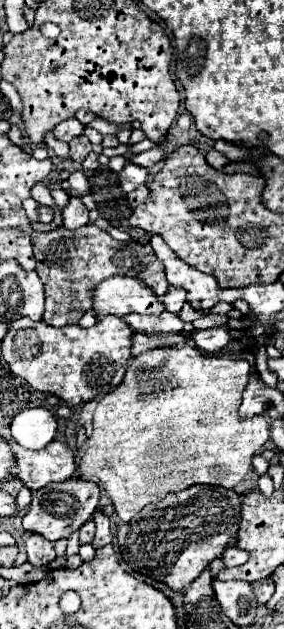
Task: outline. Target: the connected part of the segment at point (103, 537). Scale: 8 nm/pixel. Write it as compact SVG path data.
M100 508L94 512L92 520L96 522L96 534L94 534L94 548L102 548L106 544L110 544L112 540L112 534L110 534L110 516L106 516Z

